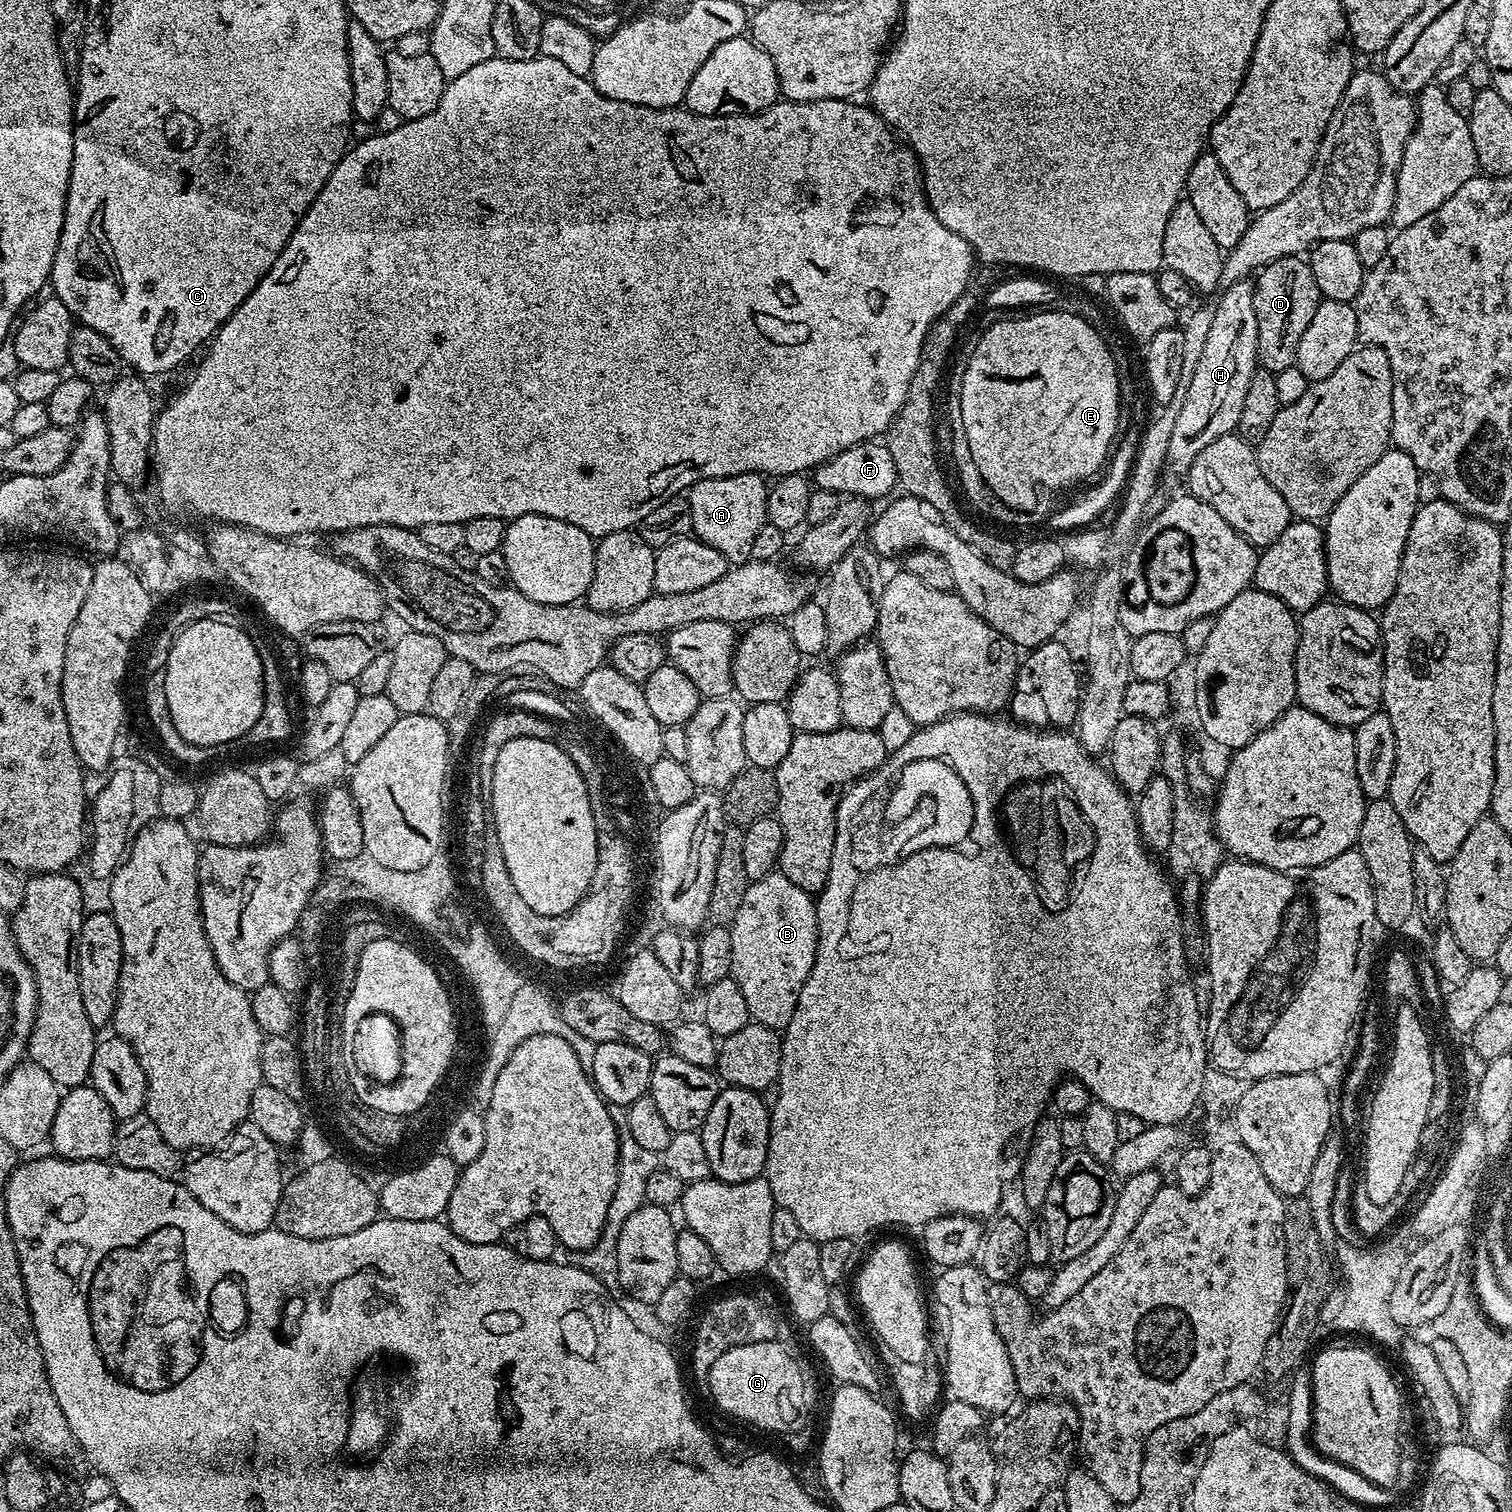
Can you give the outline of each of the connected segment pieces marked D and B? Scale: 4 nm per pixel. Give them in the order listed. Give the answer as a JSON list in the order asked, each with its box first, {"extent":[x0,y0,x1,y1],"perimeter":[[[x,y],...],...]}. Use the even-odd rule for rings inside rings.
[{"extent":[1254,255,1322,374],"perimeter":[[[1299,255],[1270,262],[1255,273],[1254,283],[1254,318],[1258,318],[1256,358],[1263,371],[1275,374],[1295,365],[1298,341],[1306,326],[1310,326],[1310,318],[1314,318],[1322,297],[1307,259]]]},{"extent":[730,871,818,1030],"perimeter":[[[780,871],[771,872],[769,876],[749,883],[746,898],[742,898],[742,906],[738,906],[738,914],[730,927],[734,953],[730,975],[738,982],[738,986],[742,986],[752,1020],[767,1028],[783,1030],[790,1018],[794,1018],[798,994],[802,994],[802,986],[806,986],[806,978],[810,978],[816,961],[818,922],[813,893],[802,890],[802,886],[794,886],[794,882],[790,882],[790,878],[783,876]]]}]

